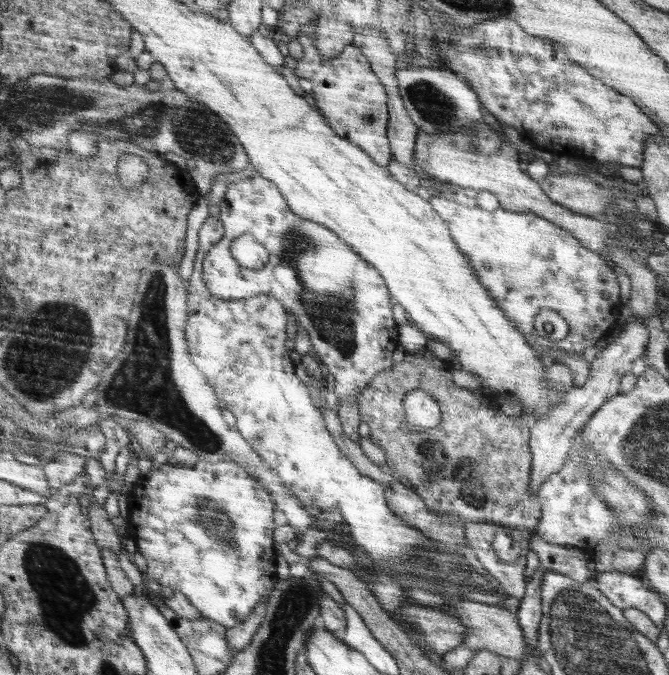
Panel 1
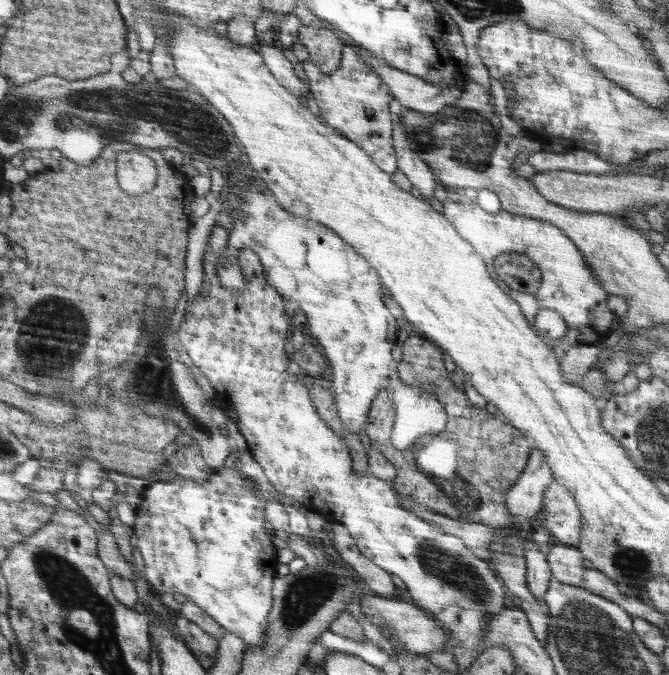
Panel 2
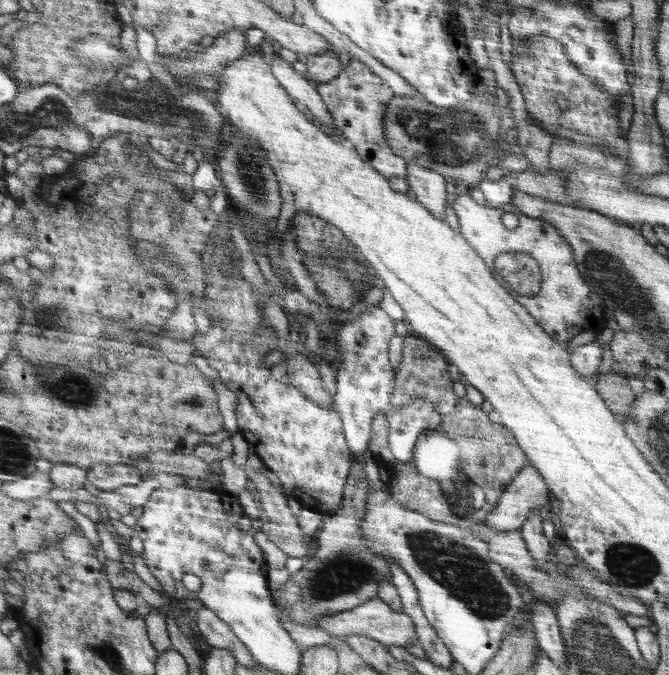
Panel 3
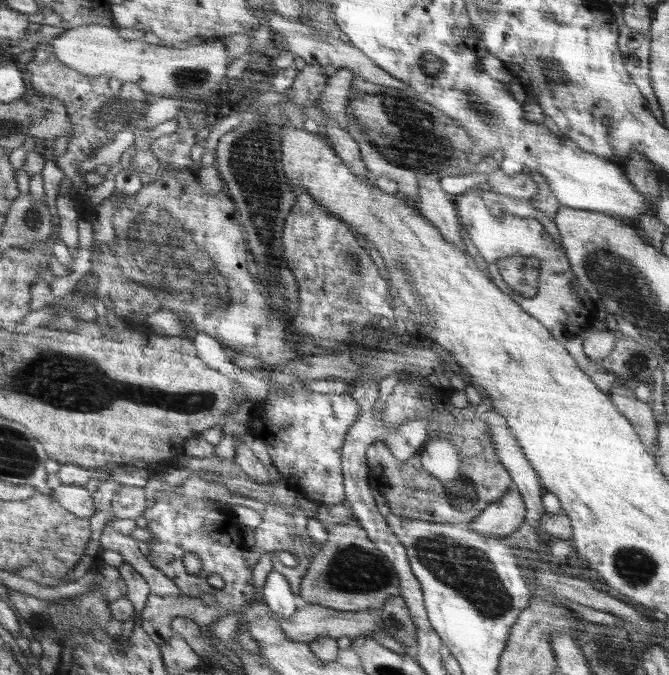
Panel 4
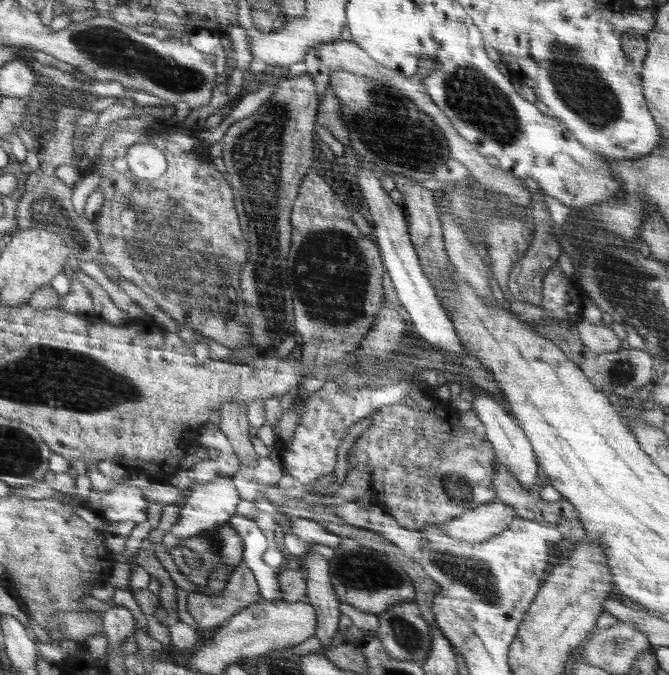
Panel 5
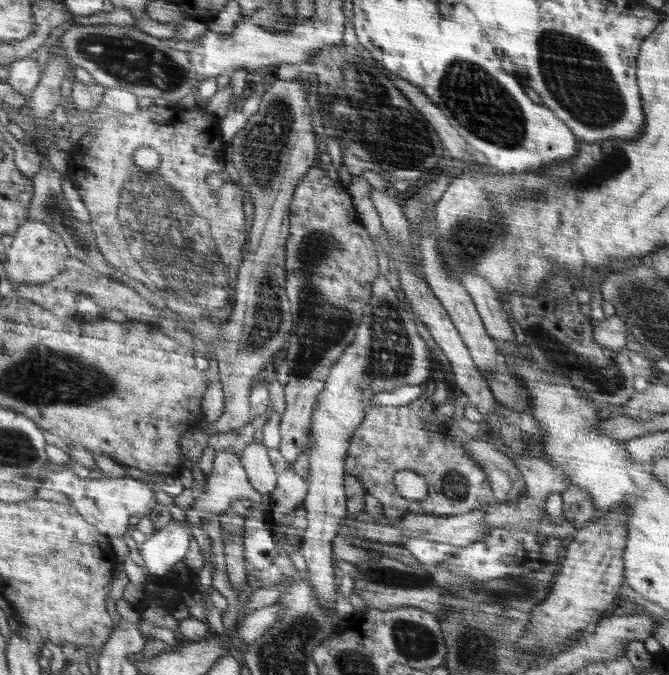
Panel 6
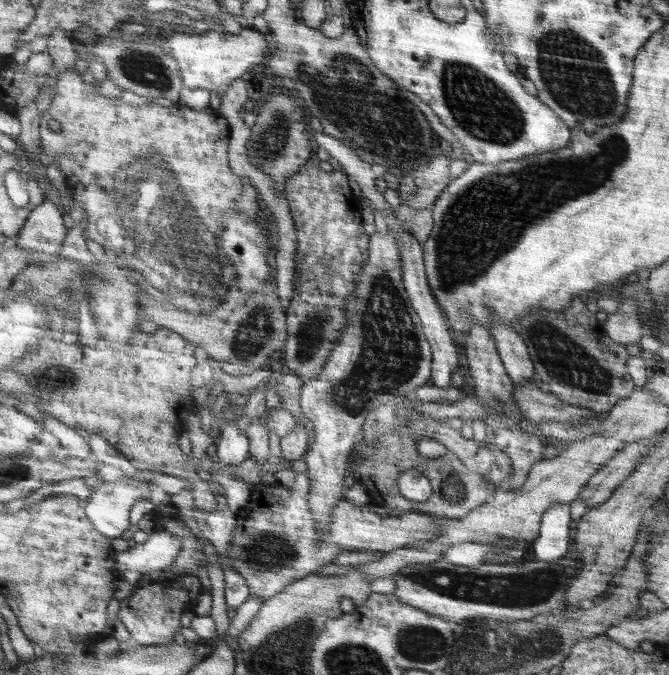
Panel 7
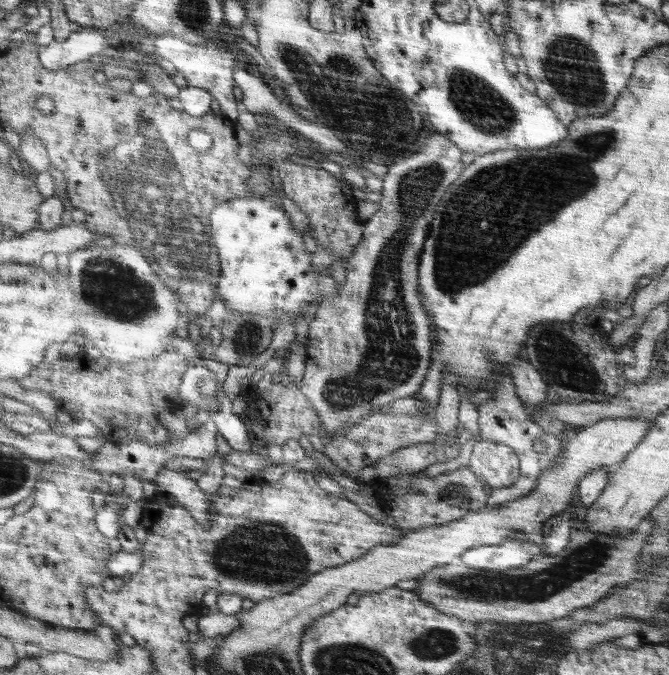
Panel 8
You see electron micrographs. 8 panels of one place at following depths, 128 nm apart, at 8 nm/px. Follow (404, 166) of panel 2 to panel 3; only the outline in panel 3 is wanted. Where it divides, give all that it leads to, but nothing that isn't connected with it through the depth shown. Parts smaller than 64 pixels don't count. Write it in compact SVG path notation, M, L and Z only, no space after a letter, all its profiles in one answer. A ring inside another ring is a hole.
M409 162L407 172L406 180L416 198L421 200L434 216L445 220L444 207L451 202L451 197L445 189L447 180L438 172Z

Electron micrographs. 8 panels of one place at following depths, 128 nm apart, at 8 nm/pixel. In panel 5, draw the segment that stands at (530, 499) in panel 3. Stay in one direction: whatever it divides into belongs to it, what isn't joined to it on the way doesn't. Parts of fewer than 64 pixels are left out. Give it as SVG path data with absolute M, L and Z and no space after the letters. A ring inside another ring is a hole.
M494 500L467 510L450 522L442 522L438 526L454 540L474 544L492 539L506 530L516 517L512 505Z

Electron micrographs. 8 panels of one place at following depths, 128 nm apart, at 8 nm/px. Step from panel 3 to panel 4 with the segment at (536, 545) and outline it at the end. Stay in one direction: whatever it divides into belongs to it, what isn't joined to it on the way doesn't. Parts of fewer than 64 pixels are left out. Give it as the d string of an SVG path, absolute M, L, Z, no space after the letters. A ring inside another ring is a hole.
M493 406L484 415L486 415L486 420L489 420L491 437L498 456L513 477L513 487L519 490L525 501L528 514L524 521L530 526L539 528L543 512L545 512L542 502L543 484L531 463L527 461L522 449L517 445L516 437L509 429L505 417L498 415Z

